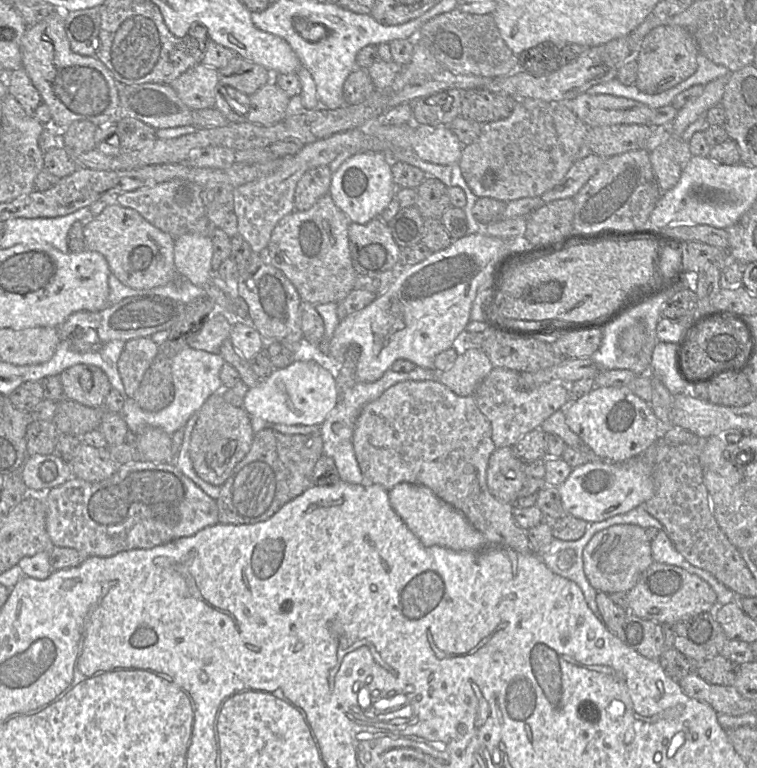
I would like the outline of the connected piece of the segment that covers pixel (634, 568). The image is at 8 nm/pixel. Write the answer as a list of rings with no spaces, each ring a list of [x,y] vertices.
[[[618,524],[601,530],[583,549],[583,571],[588,582],[597,592],[606,594],[627,593],[653,562],[651,540],[645,529],[634,524]]]

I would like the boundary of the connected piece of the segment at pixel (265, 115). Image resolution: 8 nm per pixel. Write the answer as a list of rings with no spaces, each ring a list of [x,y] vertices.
[[[273,80],[270,81],[249,96],[247,121],[262,126],[283,121],[290,98]]]

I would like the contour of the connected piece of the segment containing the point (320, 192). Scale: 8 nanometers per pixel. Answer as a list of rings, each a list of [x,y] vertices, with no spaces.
[[[328,166],[307,171],[298,181],[294,194],[294,209],[309,210],[321,197],[329,193],[332,173]]]

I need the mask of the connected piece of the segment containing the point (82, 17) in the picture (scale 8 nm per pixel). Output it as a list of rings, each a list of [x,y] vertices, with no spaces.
[[[100,8],[64,13],[65,31],[72,51],[82,56],[95,56],[99,48]]]

